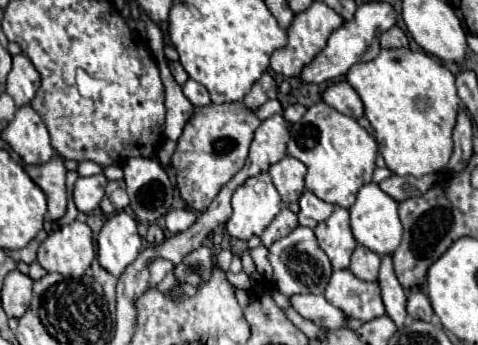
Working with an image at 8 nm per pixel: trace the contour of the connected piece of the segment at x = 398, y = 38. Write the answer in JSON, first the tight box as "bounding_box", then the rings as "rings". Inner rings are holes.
{"bounding_box":[380,26,408,48],"rings":[[[394,26],[380,36],[380,44],[382,48],[408,48],[408,38],[398,26]]]}

